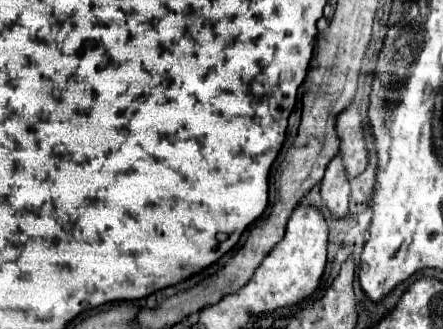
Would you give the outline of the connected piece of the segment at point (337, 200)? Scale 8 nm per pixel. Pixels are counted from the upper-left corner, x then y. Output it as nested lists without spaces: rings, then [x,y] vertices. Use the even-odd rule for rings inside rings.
[[[338,156],[326,168],[326,174],[320,182],[320,196],[324,200],[324,206],[330,210],[334,218],[344,218],[348,214],[350,182]]]

